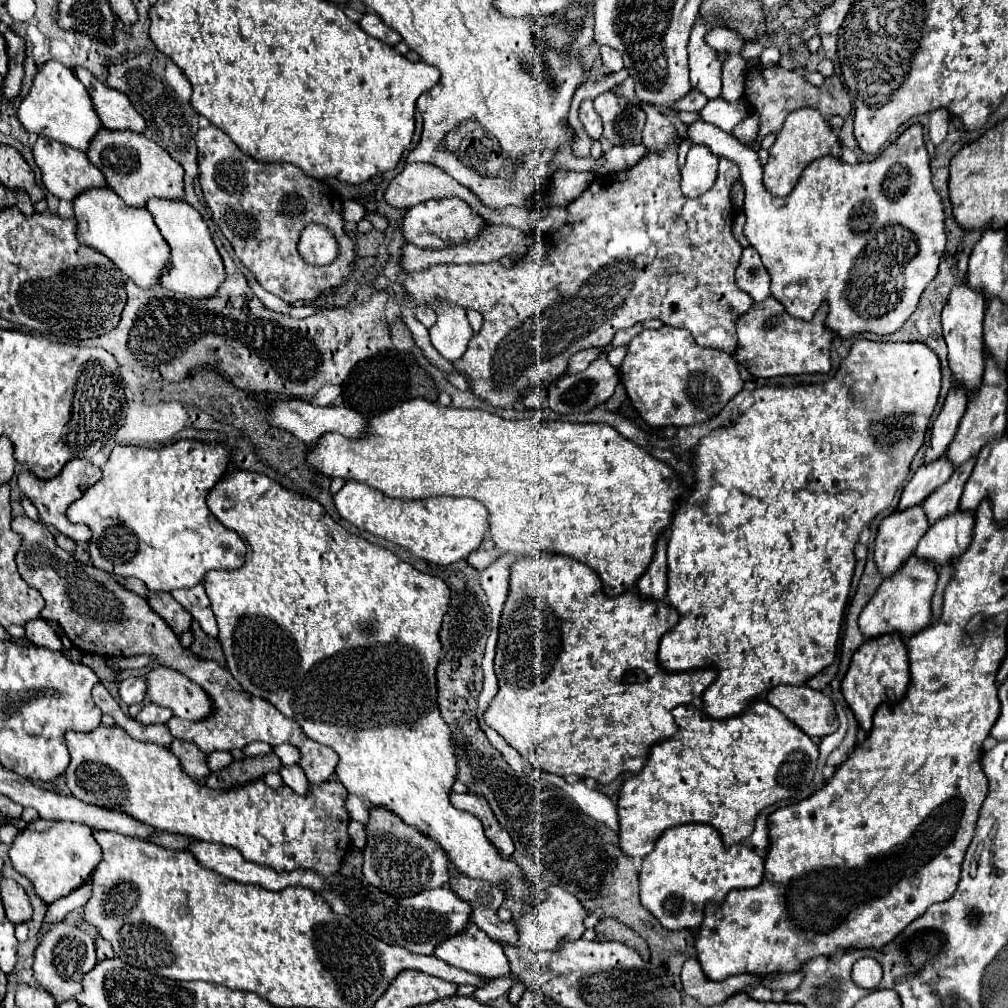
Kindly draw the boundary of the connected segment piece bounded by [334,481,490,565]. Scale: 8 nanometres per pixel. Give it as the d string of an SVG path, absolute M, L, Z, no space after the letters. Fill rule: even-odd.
M346 481L346 485L334 495L334 503L338 513L358 529L398 543L412 555L438 565L450 565L466 559L480 547L490 527L486 507L476 499L466 497L430 497L418 501L402 501L390 499L378 489L368 487L360 481Z

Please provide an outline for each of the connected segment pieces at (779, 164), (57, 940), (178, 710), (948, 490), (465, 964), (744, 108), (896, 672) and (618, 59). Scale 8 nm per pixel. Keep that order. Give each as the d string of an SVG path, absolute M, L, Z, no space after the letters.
M804 107L804 109L792 111L786 117L784 127L782 127L782 131L776 137L776 143L770 147L770 159L764 165L764 185L766 185L766 189L772 195L784 197L786 193L790 193L796 187L804 167L810 161L814 161L818 157L824 157L824 155L832 155L832 157L838 157L838 159L842 157L840 141L834 135L828 119L822 117L820 111L816 111L812 107Z
M66 921L52 923L34 951L36 985L50 991L54 995L56 1003L72 999L82 989L82 985L80 985L82 975L88 973L94 965L96 965L96 953L94 953L92 937L88 933L84 933L80 927L68 925Z
M156 667L146 675L148 699L162 707L170 707L176 717L188 721L208 719L212 713L212 701L206 691L182 677L180 671L170 667Z
M970 459L970 463L962 463L962 467L958 467L958 471L954 471L954 475L942 485L938 487L938 491L934 491L934 495L930 495L930 499L926 499L926 503L922 503L930 525L938 519L942 519L944 515L948 515L950 511L958 509L966 479L970 477L972 469L974 469L976 459Z
M470 923L464 933L440 943L434 955L452 967L474 973L482 979L494 979L510 973L502 945L490 939L480 927L474 927L474 923Z
M742 96L737 102L730 103L719 97L711 99L706 103L706 107L702 109L700 117L712 125L716 125L718 129L732 133L734 125L738 125L742 119L746 119L748 115L748 105Z
M884 635L882 639L866 639L852 657L850 669L842 681L842 693L854 711L860 727L868 733L872 715L882 703L896 703L904 697L908 687L908 653L902 639Z
M600 47L600 59L602 59L602 65L608 67L608 71L612 71L612 73L618 73L624 67L622 55L612 47Z

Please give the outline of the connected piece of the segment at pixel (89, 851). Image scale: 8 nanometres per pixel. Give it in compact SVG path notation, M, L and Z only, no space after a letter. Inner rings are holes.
M54 819L32 821L24 831L16 835L14 843L8 849L8 855L14 869L32 883L34 893L46 905L70 895L74 889L84 885L102 859L102 851L92 837L90 827L82 823L62 823Z

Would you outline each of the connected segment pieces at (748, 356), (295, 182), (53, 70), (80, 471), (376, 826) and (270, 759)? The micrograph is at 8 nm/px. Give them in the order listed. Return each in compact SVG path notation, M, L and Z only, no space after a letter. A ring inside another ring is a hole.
M768 297L762 303L754 303L746 313L736 321L738 347L736 361L748 369L754 377L778 377L778 375L812 375L830 371L830 341L832 333L826 329L824 321L828 307L820 307L812 321L796 319L786 313L784 305L774 297Z
M210 125L196 133L200 187L212 211L212 221L234 247L240 263L256 281L276 297L294 301L316 301L320 293L338 287L356 261L354 241L344 233L342 203L322 181L308 177L290 163L262 163L242 153L234 141ZM312 223L326 225L338 239L338 259L328 267L312 267L298 253L300 231Z
M50 59L50 61L42 63L42 67L38 69L38 73L32 79L32 87L30 87L28 95L18 105L18 111L16 111L18 121L30 133L44 135L48 139L60 141L74 149L86 151L92 137L102 127L102 123L92 107L90 95L86 95L86 93L88 91L84 89L84 85L74 77L74 73L68 67Z
M72 459L70 463L66 463L66 467L52 479L38 479L36 475L32 475L30 471L20 471L18 475L18 487L20 491L36 505L40 519L46 525L52 525L56 531L68 535L72 541L76 541L78 545L88 545L90 541L90 527L82 525L82 523L70 523L66 517L66 509L70 503L74 503L76 499L80 499L86 489L90 489L96 481L100 479L100 469L94 467L90 461L86 459Z
M372 807L366 831L368 843L364 849L364 877L372 887L394 897L410 897L448 883L448 859L440 845L426 835L420 835L414 827L406 827L406 823L394 813L382 807Z
M274 753L258 755L258 757L244 757L244 759L232 759L228 767L222 771L212 771L205 784L211 789L227 789L236 785L242 785L250 779L264 777L266 771L280 771L282 763Z

